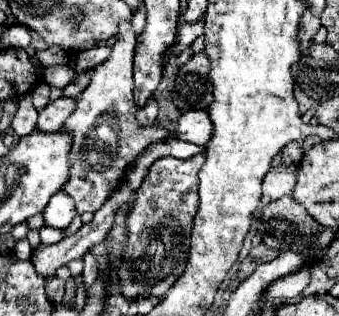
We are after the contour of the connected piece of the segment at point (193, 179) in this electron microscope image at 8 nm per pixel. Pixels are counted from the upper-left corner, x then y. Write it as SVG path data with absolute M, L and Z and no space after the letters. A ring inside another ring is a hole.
M195 155L191 159L163 157L151 165L145 181L135 191L133 205L127 221L127 253L129 265L121 261L119 279L123 293L131 299L143 295L163 297L171 285L183 275L189 257L189 235L193 229L193 219L199 205L199 169L205 157ZM161 225L161 229L159 229Z

